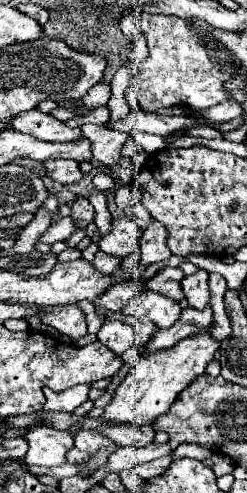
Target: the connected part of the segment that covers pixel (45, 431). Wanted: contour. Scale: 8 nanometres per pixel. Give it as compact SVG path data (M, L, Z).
M34 427L24 439L28 441L28 453L24 455L26 465L62 465L64 455L74 445L68 431L56 431L52 427Z

